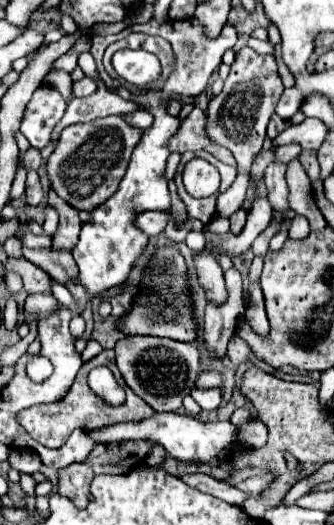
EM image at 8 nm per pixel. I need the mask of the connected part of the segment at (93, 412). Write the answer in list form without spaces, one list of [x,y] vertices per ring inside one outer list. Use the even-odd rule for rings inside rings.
[[[103,349],[99,355],[95,355],[91,361],[87,361],[81,371],[78,372],[73,387],[69,389],[69,393],[61,399],[61,401],[55,401],[55,403],[49,403],[49,405],[35,405],[35,407],[29,407],[25,411],[21,411],[17,415],[17,421],[31,433],[31,437],[35,441],[39,441],[41,445],[45,447],[53,447],[53,449],[59,449],[65,445],[65,441],[69,439],[69,435],[73,433],[73,429],[83,429],[83,431],[93,431],[93,429],[101,429],[101,427],[107,427],[107,425],[115,425],[115,423],[133,423],[133,421],[143,421],[145,417],[151,417],[155,411],[149,409],[149,405],[145,405],[145,401],[141,397],[137,397],[127,385],[125,385],[125,379],[121,377],[117,365],[115,365],[115,353],[111,349]],[[99,365],[105,365],[113,371],[115,375],[115,381],[125,389],[125,403],[119,405],[119,407],[111,407],[107,405],[99,395],[95,395],[89,385],[87,385],[87,375],[93,367],[99,367]]]

